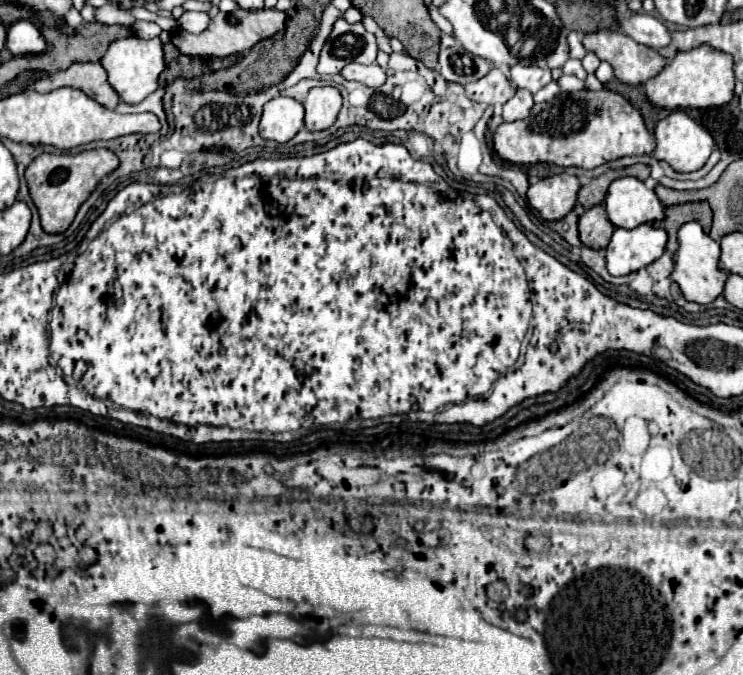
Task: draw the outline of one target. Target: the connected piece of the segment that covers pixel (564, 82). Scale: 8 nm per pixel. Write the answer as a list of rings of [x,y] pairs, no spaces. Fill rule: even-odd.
[[[562,75],[558,85],[560,85],[562,91],[582,91],[584,89],[584,81],[580,81],[574,75]]]

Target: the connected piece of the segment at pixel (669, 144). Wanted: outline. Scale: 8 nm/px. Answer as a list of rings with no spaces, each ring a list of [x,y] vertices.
[[[683,110],[672,111],[668,117],[658,121],[654,129],[654,137],[656,137],[654,157],[664,159],[678,173],[690,173],[690,171],[700,169],[708,161],[710,153],[714,151],[712,135],[701,123],[690,119],[690,116]]]

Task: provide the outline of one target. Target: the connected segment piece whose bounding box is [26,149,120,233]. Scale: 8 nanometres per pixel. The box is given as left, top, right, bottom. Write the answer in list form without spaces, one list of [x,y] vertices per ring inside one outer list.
[[[92,149],[76,155],[42,153],[40,157],[36,157],[26,169],[26,183],[32,201],[38,207],[42,229],[46,233],[64,233],[74,221],[74,215],[78,213],[80,205],[90,197],[100,179],[118,169],[118,165],[120,159],[108,149]]]

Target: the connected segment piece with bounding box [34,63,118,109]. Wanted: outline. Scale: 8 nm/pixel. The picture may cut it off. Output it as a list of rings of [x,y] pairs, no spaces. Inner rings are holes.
[[[74,63],[66,71],[56,71],[34,83],[38,93],[48,93],[58,87],[74,87],[108,109],[116,109],[118,93],[106,81],[106,71],[100,63]]]

